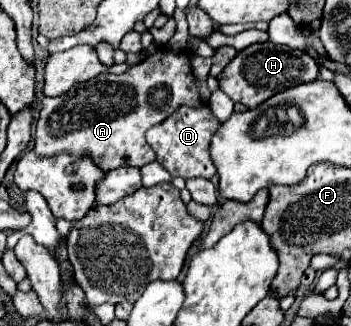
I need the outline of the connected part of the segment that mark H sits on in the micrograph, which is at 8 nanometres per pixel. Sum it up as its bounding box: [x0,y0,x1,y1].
[218,41,318,109]

